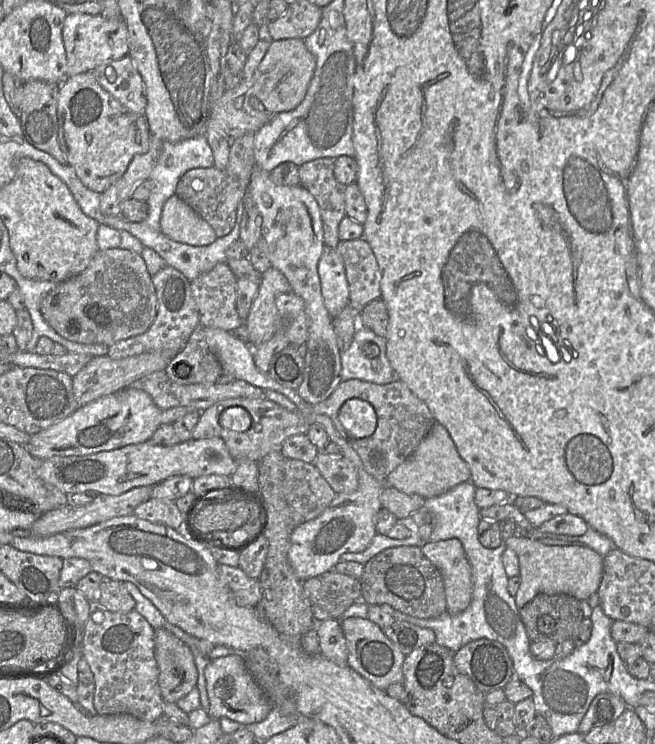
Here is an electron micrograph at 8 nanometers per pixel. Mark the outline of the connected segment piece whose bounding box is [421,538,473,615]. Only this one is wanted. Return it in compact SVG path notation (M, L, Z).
M456 538L428 541L421 550L439 569L445 587L447 612L458 614L471 602L472 568L461 542Z

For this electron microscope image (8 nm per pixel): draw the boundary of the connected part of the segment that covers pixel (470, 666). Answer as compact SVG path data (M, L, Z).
M479 639L466 644L454 653L454 663L485 694L504 689L515 677L511 657L497 641Z

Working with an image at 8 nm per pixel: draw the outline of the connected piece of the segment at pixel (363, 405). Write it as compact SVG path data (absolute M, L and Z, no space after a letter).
M351 398L339 410L339 420L345 431L353 438L371 436L377 427L377 415L366 401Z

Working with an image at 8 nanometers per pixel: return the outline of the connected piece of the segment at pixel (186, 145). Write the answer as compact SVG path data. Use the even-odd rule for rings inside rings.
M206 135L176 143L163 141L159 160L148 177L150 195L147 201L148 216L144 222L150 228L160 231L160 217L163 206L171 196L175 195L176 186L181 176L191 169L210 167L214 167L214 159Z

